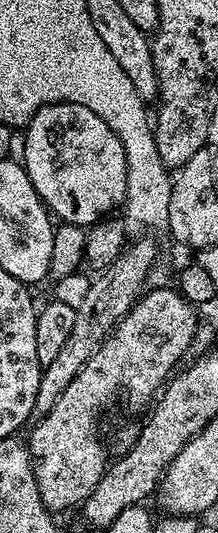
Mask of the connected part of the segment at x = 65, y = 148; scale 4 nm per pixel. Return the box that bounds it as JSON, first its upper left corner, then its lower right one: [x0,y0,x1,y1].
[22,104,126,226]

